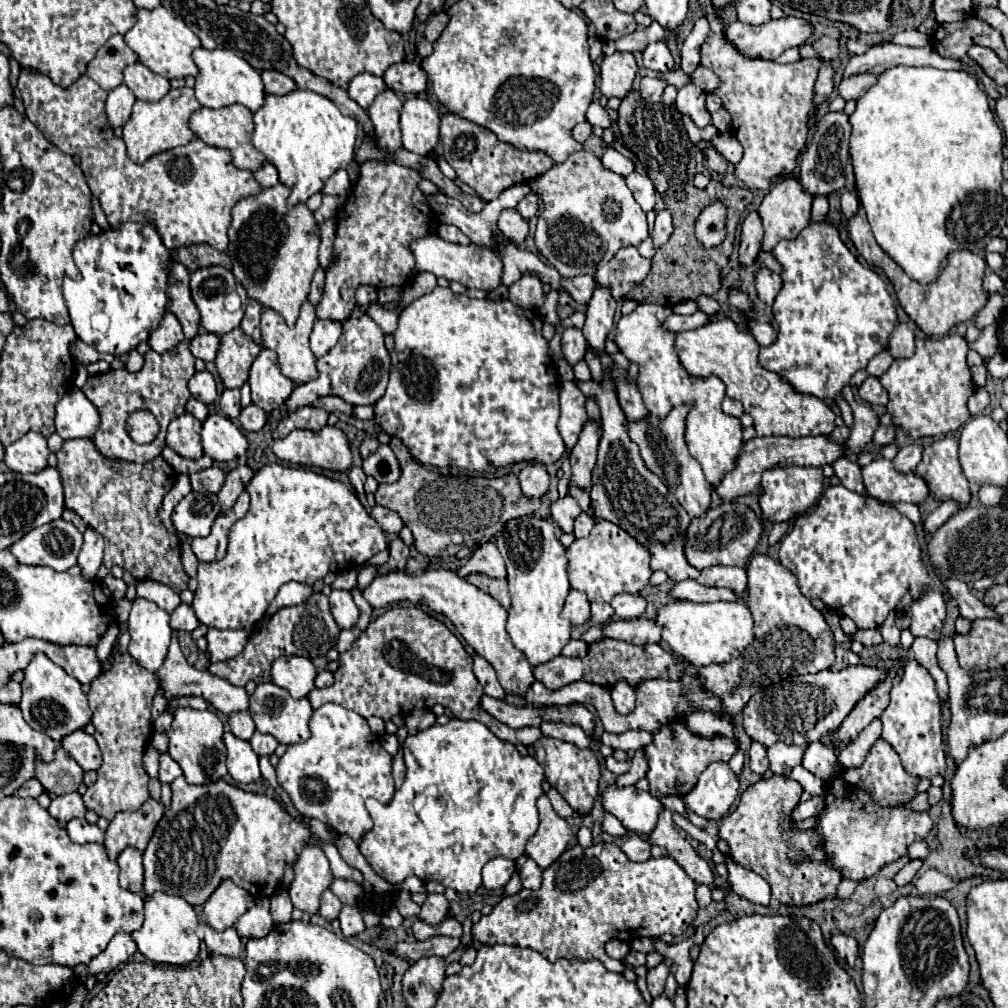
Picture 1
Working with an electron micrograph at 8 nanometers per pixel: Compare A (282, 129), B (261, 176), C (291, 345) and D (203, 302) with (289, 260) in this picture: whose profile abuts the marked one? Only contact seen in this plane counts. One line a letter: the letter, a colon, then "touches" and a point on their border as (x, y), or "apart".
A: touches (289, 195)
B: touches (270, 186)
C: touches (282, 315)
D: touches (240, 283)

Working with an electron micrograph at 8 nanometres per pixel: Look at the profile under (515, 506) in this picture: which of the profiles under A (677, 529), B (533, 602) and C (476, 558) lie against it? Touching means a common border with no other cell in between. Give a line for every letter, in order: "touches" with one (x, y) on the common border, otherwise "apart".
A: apart
B: touches (514, 517)
C: touches (483, 542)

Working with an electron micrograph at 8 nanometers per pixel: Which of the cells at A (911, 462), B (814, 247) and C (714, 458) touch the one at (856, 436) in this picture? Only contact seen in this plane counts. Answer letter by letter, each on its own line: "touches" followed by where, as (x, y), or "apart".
A: apart
B: touches (849, 404)
C: apart

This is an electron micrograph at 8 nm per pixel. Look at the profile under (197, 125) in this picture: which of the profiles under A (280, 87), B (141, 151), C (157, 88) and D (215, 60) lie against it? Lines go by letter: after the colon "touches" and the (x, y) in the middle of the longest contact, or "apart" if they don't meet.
A: apart
B: touches (189, 121)
C: apart
D: touches (230, 105)

